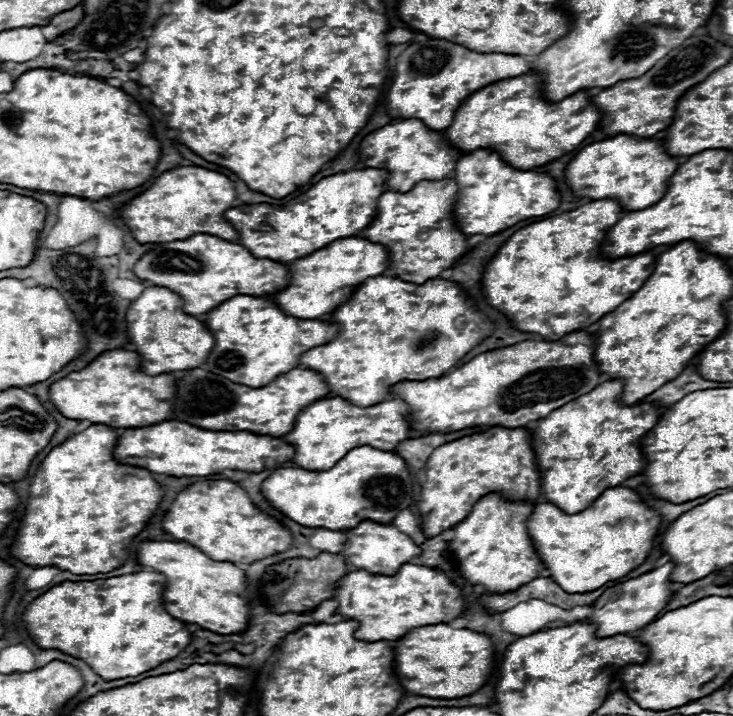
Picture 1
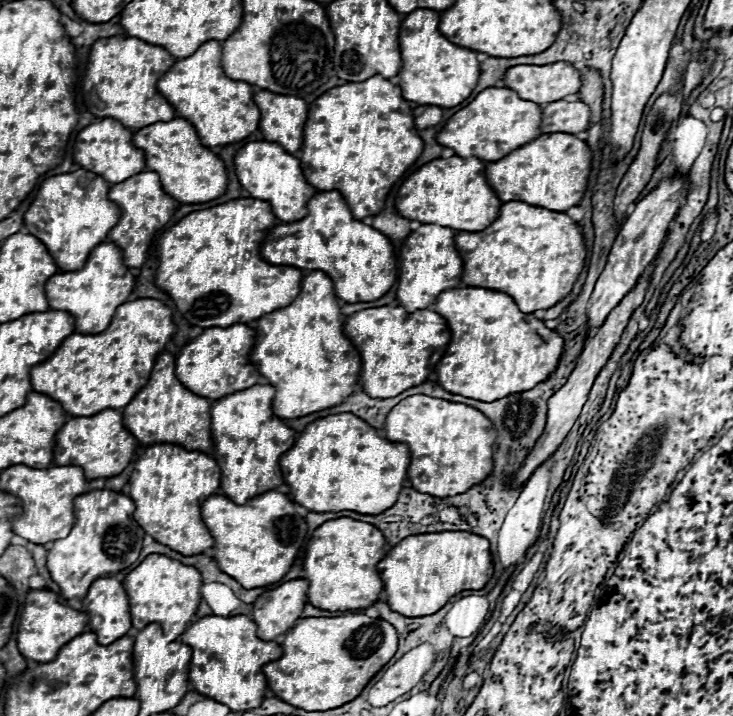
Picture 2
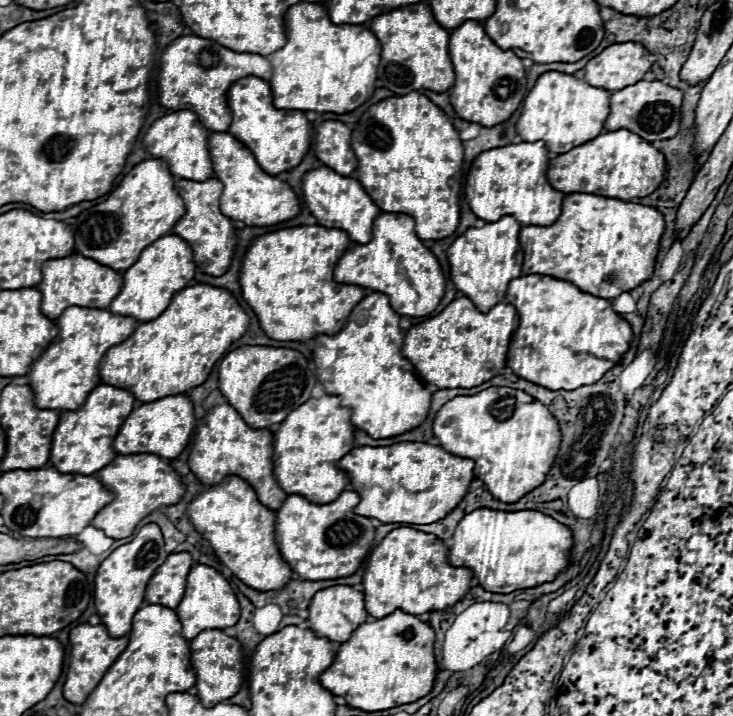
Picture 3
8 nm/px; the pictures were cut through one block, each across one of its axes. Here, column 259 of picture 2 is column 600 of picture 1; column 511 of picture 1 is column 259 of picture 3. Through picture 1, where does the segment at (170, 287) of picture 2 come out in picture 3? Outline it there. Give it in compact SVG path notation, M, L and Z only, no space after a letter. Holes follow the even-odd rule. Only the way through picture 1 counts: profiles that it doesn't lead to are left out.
M324 226L286 228L286 230L276 230L272 234L258 236L252 240L242 262L240 286L242 286L244 300L256 312L260 326L268 338L304 342L304 340L316 338L316 334L336 334L336 330L344 328L344 322L348 320L352 306L356 306L356 302L360 302L360 298L366 296L364 288L340 284L340 282L334 282L332 278L332 266L336 266L336 258L344 254L350 242L352 240L348 238L346 232L324 228Z

